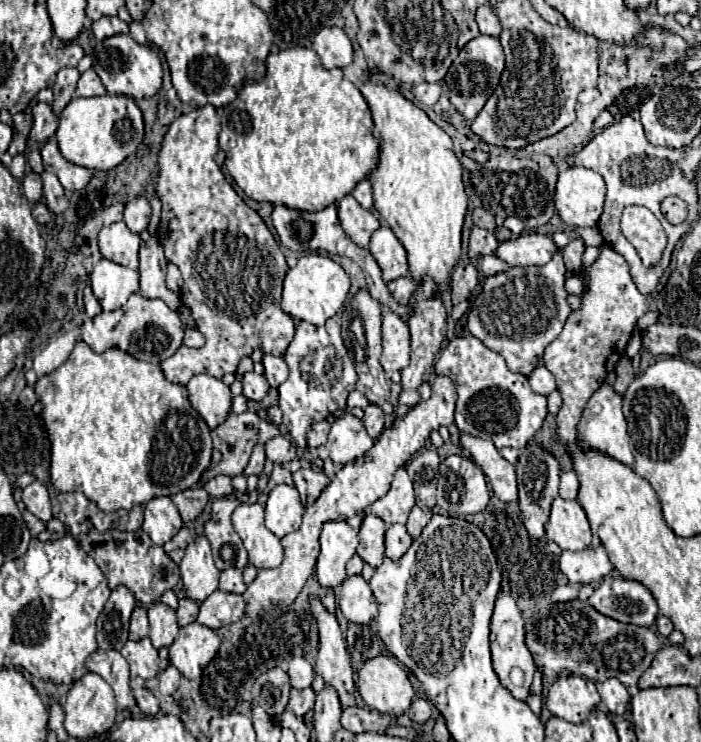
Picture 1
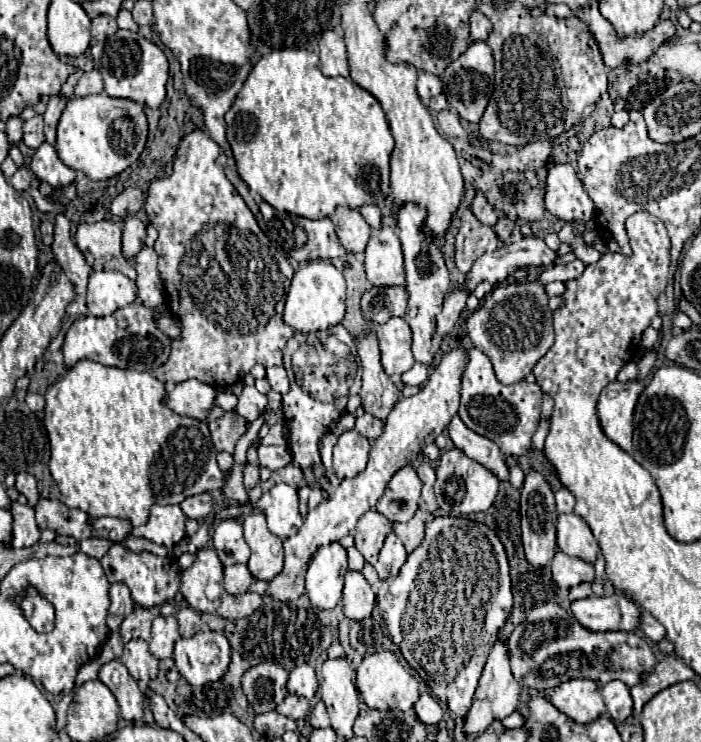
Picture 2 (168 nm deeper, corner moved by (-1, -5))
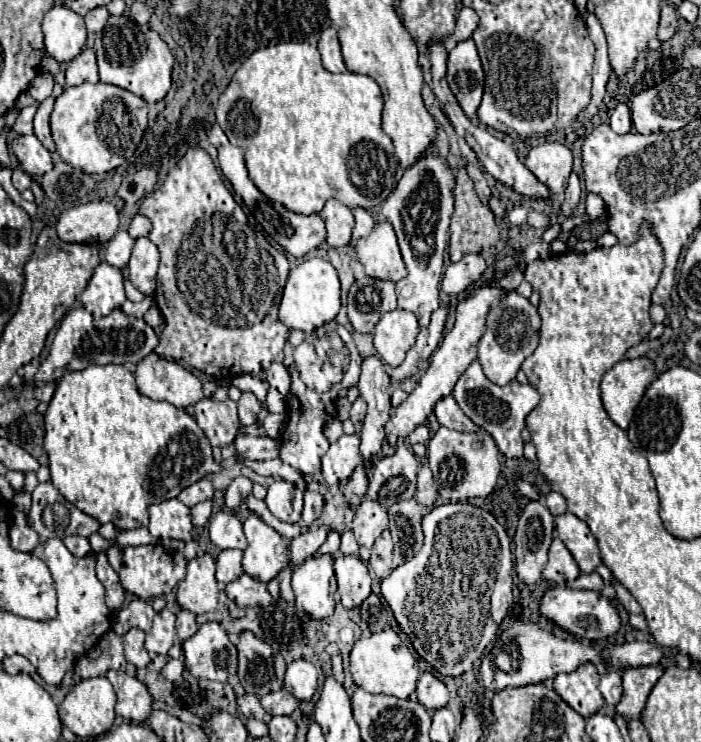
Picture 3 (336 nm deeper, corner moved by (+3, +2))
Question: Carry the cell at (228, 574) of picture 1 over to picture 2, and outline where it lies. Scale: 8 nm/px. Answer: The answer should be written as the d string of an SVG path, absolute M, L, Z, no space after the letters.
M233 564L225 568L225 590L233 596L247 592L247 588L251 586L253 578L247 570L245 564Z

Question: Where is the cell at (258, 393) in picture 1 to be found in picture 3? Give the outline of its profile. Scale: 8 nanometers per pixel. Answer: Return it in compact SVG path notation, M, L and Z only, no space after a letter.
M243 391L241 399L239 399L239 421L243 427L249 427L257 421L257 415L261 413L261 403L253 393Z

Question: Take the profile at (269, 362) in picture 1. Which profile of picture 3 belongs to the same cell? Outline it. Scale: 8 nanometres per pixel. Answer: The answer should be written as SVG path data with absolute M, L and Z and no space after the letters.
M275 363L275 365L269 369L269 373L267 373L267 381L269 381L275 389L279 389L281 395L287 395L291 381L289 381L289 373L287 373L287 369L285 369L281 363Z

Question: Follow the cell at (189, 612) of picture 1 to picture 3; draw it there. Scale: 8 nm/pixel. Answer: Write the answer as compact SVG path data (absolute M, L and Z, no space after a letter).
M181 609L177 613L177 633L179 633L179 639L181 641L189 639L193 633L197 633L197 629L199 629L199 625L195 621L195 613L191 613L187 609Z

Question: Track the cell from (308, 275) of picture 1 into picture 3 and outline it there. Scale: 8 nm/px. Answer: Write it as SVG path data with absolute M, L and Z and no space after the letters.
M319 257L305 259L303 263L295 265L289 271L289 279L283 289L283 299L279 305L279 321L285 323L289 329L301 329L305 333L311 333L317 327L337 317L341 307L339 293L341 293L341 283L339 283L335 267L329 261Z

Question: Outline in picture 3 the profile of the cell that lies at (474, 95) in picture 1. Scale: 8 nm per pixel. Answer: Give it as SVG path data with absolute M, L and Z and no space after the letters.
M473 39L459 41L449 51L447 61L447 83L455 93L461 109L471 121L477 121L477 107L483 95L485 73Z

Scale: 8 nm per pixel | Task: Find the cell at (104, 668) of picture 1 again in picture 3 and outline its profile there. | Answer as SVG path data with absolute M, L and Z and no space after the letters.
M109 669L105 677L111 681L117 693L117 705L115 705L117 715L131 721L145 721L151 715L153 711L151 695L141 681L137 681L125 671L115 671L115 669Z

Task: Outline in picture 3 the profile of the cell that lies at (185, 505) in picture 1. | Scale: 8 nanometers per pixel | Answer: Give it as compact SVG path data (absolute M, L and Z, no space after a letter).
M203 477L203 479L197 481L195 485L183 489L183 491L179 493L177 499L179 499L181 503L185 503L187 507L195 507L197 503L207 501L207 499L211 499L211 497L213 497L213 485L211 485L211 479L209 479L209 477Z

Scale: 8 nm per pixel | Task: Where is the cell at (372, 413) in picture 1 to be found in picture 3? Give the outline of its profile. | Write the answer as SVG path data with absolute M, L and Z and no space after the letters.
M359 397L359 399L353 403L353 407L351 407L351 421L353 421L353 423L361 423L363 417L365 417L365 413L367 413L367 405L365 405L365 401Z

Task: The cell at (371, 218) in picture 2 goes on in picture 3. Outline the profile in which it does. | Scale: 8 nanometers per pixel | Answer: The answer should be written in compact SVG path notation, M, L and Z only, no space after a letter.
M355 207L353 209L353 215L355 215L355 231L353 231L353 243L365 235L371 233L371 229L375 227L375 221L371 217L371 213L363 207Z

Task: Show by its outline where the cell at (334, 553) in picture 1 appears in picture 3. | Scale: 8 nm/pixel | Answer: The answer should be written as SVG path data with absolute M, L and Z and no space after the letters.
M311 555L293 573L295 603L313 619L333 615L335 607L335 571L331 555Z

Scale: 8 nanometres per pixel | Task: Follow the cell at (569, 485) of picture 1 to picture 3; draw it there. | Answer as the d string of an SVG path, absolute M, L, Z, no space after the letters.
M551 491L551 493L547 495L545 503L547 503L547 507L549 507L549 511L551 511L553 515L561 515L561 513L567 511L567 501L565 501L565 497L563 497L561 493L557 493L557 491Z

